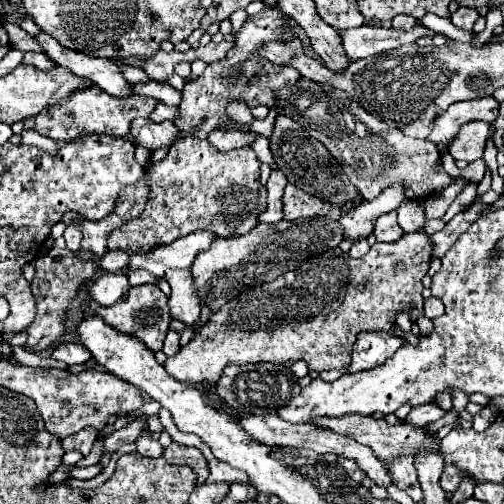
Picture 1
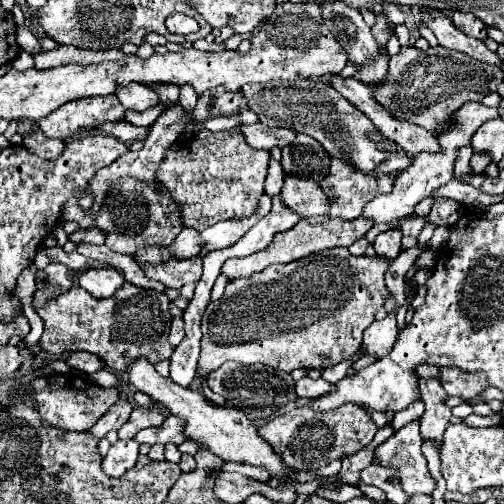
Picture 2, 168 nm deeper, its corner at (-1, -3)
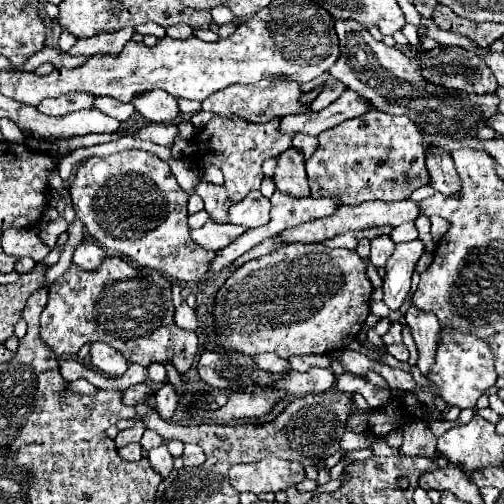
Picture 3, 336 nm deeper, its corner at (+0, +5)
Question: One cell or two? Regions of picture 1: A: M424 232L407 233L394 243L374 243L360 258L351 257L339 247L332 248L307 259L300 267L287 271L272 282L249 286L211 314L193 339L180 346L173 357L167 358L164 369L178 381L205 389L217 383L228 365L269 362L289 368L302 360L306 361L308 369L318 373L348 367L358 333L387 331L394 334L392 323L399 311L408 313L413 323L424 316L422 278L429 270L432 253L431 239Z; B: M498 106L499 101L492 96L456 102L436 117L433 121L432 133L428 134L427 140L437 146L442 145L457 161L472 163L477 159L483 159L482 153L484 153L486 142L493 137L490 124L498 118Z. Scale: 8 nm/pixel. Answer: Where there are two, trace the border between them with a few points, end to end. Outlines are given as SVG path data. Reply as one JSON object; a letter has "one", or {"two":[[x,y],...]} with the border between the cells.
{"A":"one","B":{"two":[[490,123],[481,120],[468,121],[458,131],[455,139],[450,144],[450,150]]}}

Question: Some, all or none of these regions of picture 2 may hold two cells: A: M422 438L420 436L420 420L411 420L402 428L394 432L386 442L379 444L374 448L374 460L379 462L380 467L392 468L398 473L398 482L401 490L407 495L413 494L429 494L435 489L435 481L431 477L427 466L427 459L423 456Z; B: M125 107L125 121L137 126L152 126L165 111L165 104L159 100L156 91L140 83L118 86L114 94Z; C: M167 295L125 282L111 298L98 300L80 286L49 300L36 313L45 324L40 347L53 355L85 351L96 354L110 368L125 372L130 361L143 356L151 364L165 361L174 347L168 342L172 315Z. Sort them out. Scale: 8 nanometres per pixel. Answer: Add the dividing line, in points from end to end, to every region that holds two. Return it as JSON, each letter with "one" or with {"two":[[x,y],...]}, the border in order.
{"A":"one","B":{"two":[[160,101],[143,111],[125,110]]},"C":"one"}

